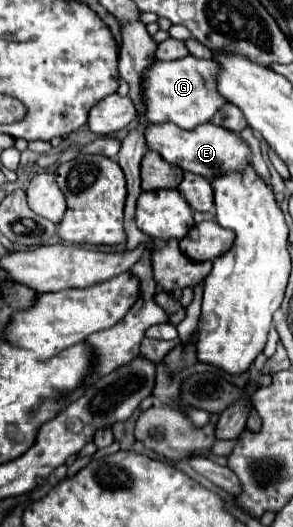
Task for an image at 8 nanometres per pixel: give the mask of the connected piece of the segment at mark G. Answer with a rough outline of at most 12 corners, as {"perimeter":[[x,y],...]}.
{"perimeter":[[153,58],[145,118],[195,128],[225,104],[217,64]]}

